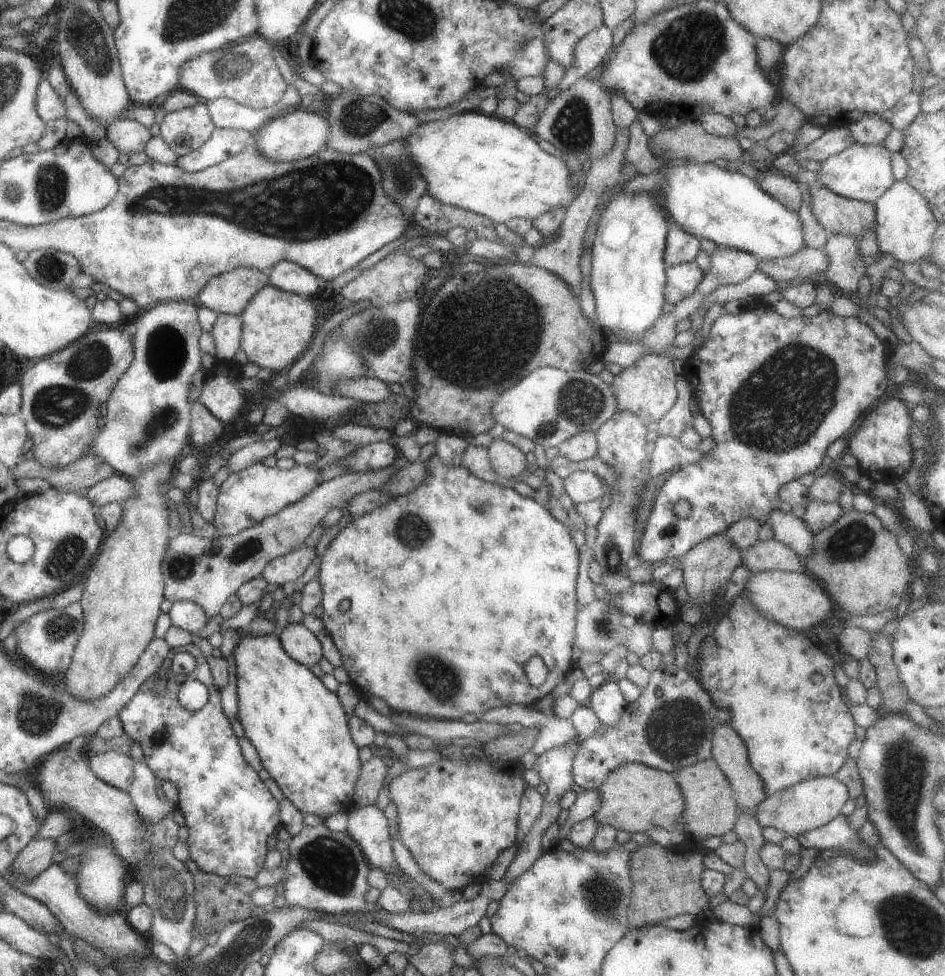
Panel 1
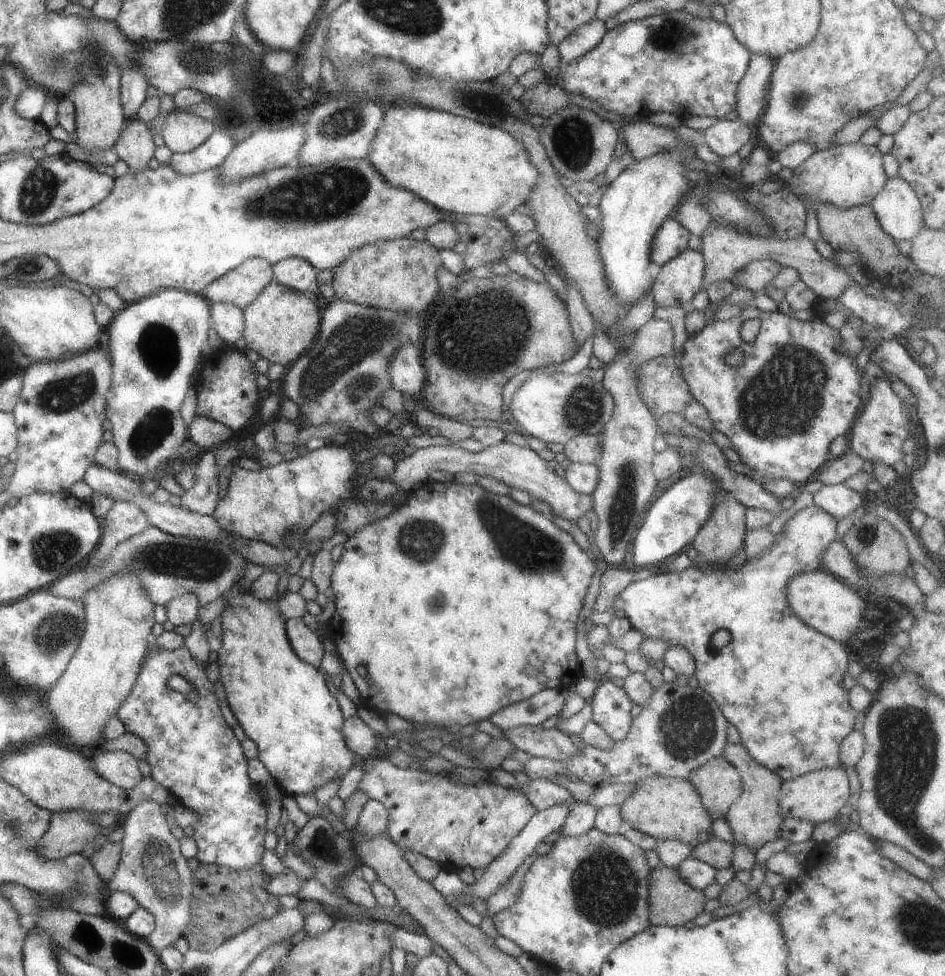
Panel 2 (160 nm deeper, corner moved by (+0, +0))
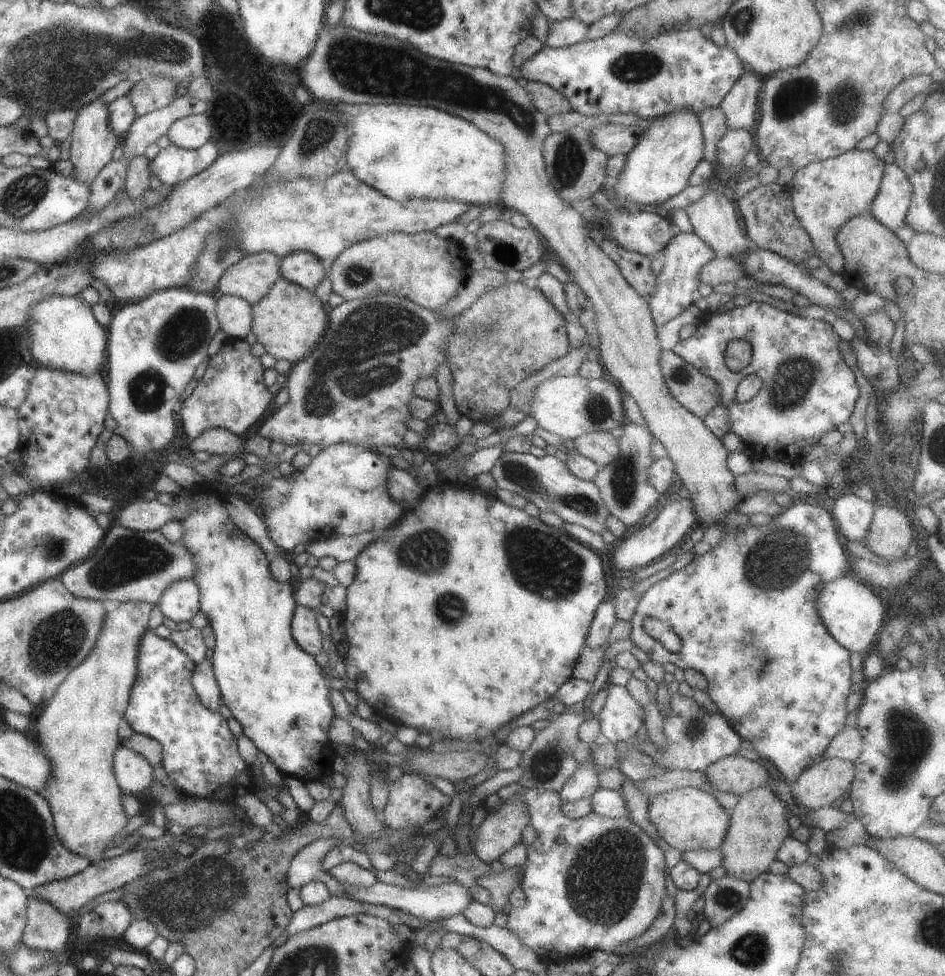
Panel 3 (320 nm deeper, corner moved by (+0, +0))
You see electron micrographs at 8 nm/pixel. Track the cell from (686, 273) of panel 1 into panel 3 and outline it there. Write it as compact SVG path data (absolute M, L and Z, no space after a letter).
M693 231L677 233L673 235L667 245L662 248L663 268L656 277L654 293L647 301L650 315L655 327L669 322L677 316L696 298L696 289L699 285L697 271L707 262L715 257L706 242L703 242Z

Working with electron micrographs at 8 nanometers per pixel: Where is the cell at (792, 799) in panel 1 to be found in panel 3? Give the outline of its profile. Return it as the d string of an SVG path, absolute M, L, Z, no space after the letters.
M821 756L802 770L792 783L785 783L795 804L812 811L828 807L833 800L845 796L854 773L851 761Z

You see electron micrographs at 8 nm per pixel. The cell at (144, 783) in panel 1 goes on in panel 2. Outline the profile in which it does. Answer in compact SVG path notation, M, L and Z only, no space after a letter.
M140 801L121 820L119 826L124 835L120 840L120 857L113 876L107 883L107 892L121 891L130 894L139 907L149 911L154 918L154 929L147 935L145 941L158 953L162 948L169 947L177 938L182 936L184 926L190 913L191 871L186 859L179 853L179 841L170 833L161 815L159 805L152 801Z

